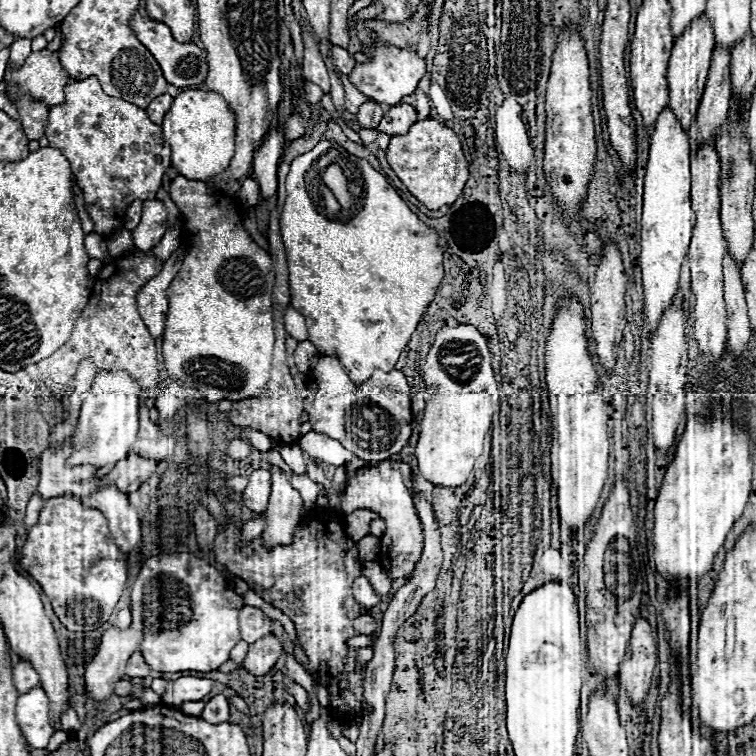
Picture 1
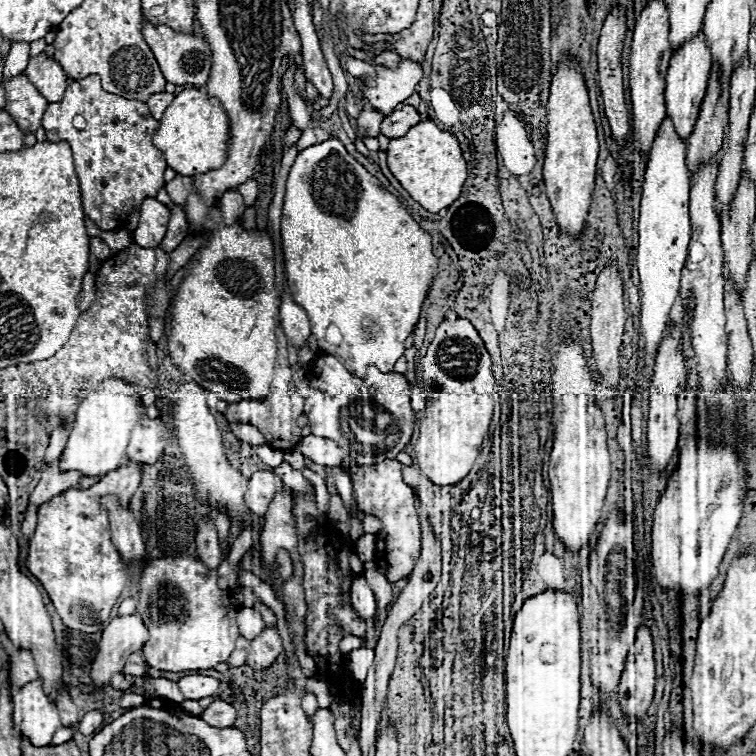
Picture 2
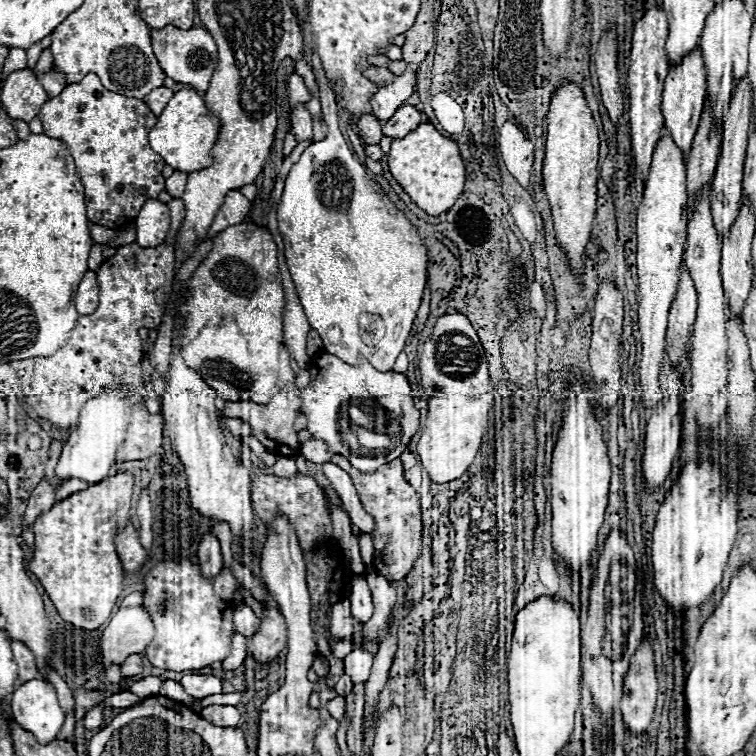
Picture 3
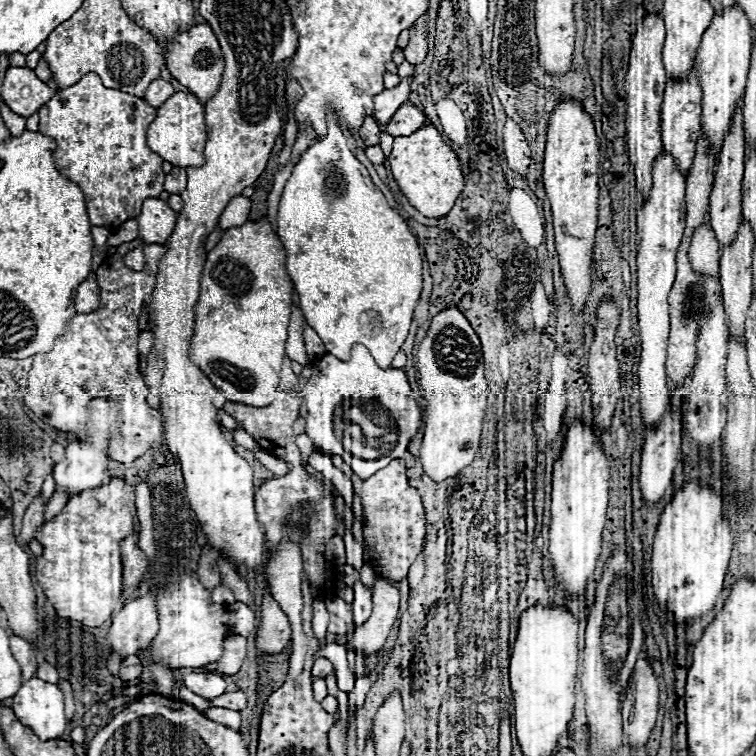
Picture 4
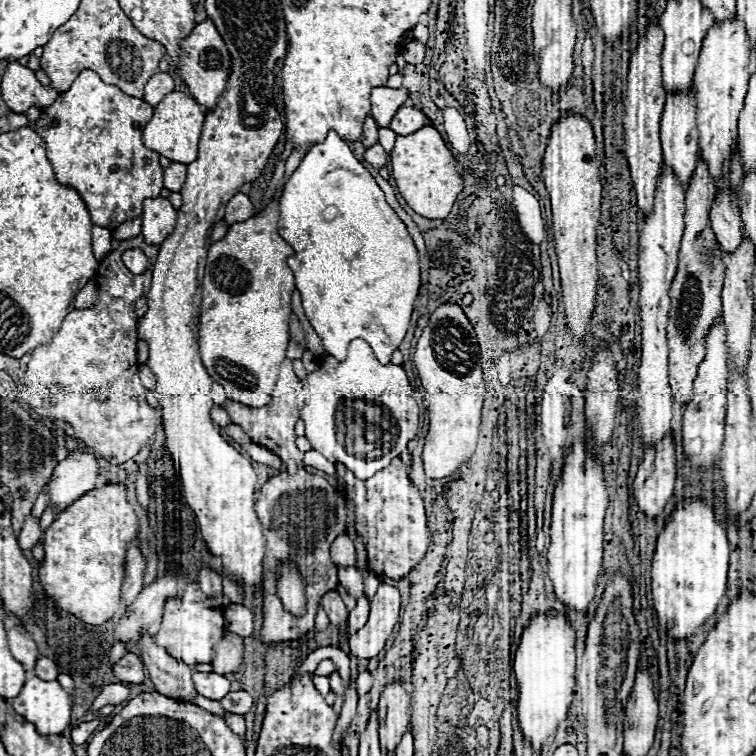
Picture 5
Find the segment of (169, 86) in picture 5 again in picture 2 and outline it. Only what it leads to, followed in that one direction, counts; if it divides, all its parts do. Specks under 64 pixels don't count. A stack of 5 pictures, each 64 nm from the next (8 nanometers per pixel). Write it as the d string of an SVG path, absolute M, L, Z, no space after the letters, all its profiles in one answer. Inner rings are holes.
M160 92L160 94L152 94L152 96L148 98L146 106L148 106L150 114L152 114L156 120L160 120L160 118L162 118L162 114L164 114L164 110L166 110L166 106L170 106L170 102L172 102L172 100L174 100L174 94Z

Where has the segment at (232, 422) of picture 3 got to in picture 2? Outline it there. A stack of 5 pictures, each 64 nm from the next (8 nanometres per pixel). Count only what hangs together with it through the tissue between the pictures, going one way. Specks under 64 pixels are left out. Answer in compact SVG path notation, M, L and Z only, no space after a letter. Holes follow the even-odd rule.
M231 423L230 428L238 439L251 446L267 444L264 435L257 428L249 424Z

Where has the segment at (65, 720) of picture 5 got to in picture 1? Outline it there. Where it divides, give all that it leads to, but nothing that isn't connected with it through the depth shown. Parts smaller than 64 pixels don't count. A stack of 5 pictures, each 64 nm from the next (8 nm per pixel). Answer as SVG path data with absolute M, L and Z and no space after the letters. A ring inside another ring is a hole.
M32 688L26 694L20 694L16 706L16 720L22 732L28 738L28 744L36 750L46 748L48 740L54 734L54 722L50 718L48 698L42 688Z

